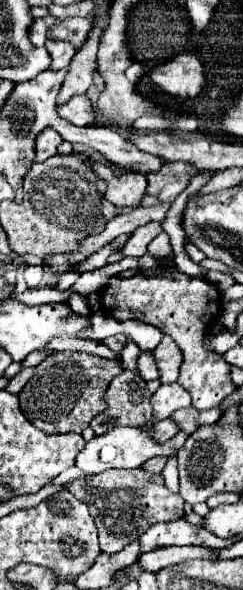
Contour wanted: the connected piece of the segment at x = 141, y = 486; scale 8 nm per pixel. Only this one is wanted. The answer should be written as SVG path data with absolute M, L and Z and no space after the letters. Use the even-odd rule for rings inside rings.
M135 468L129 472L103 472L103 474L97 474L95 478L97 478L95 484L85 480L73 480L65 484L65 488L77 500L83 500L89 506L89 512L95 518L95 524L99 530L101 550L107 554L115 554L123 550L123 546L137 540L141 534L149 530L149 526L157 522L171 522L185 516L183 514L185 500L181 498L179 492L171 492L165 486L165 480L161 474Z

